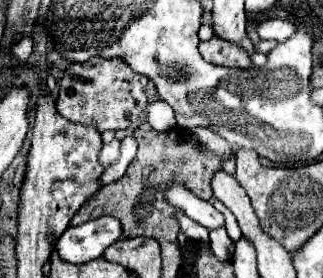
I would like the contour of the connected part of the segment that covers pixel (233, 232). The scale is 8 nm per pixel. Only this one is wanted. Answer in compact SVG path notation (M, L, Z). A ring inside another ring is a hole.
M214 202L214 208L218 208L222 214L224 214L224 218L226 218L226 230L228 230L228 236L234 240L234 242L238 242L240 238L242 238L242 232L240 232L240 228L238 228L238 222L236 222L236 216L226 208L226 206L222 206L220 202Z

